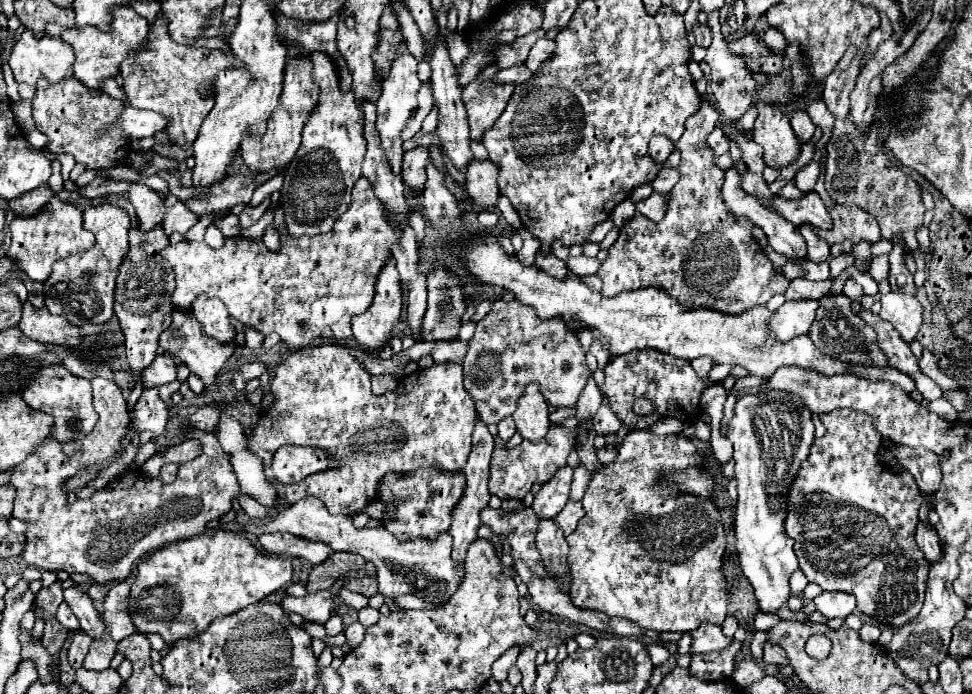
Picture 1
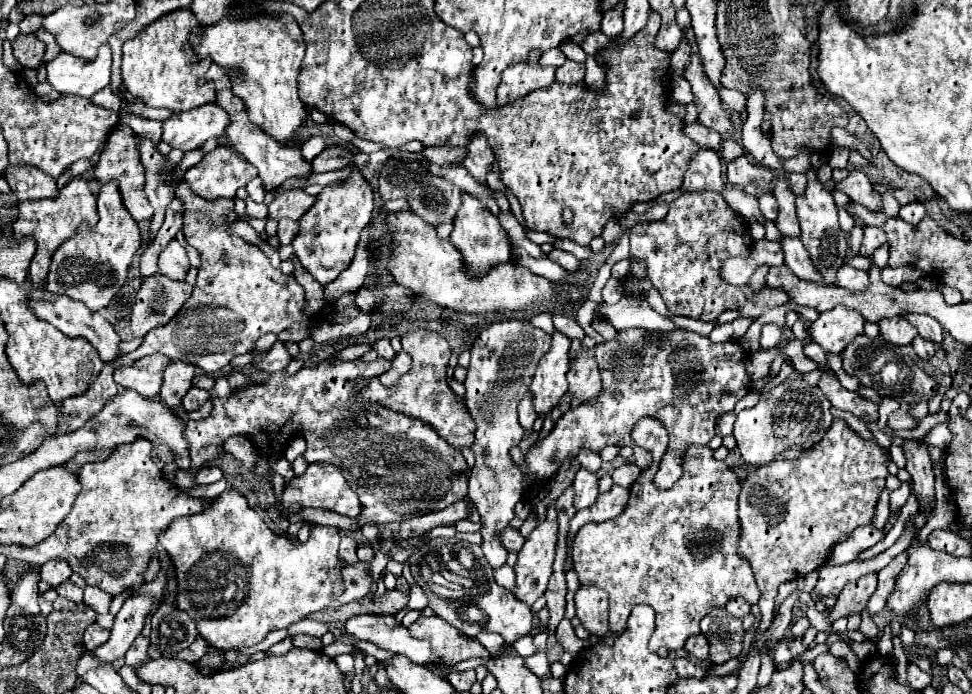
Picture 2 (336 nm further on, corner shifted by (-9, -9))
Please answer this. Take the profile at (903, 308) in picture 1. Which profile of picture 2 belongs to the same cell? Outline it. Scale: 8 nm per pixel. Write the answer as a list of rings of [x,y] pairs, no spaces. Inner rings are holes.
[[[884,317],[878,321],[878,327],[880,327],[880,335],[894,343],[894,345],[910,345],[912,339],[918,335],[918,331],[902,317]]]

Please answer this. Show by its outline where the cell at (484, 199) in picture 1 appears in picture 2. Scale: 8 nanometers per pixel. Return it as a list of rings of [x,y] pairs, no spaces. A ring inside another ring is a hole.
[[[474,137],[468,145],[468,155],[464,159],[464,167],[478,183],[486,183],[486,175],[494,165],[494,153],[486,143],[486,137]]]

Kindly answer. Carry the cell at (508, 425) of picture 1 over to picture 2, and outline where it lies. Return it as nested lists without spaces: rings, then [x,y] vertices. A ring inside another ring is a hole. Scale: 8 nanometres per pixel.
[[[530,391],[526,393],[526,397],[522,397],[522,401],[520,401],[520,405],[518,405],[518,421],[520,421],[520,425],[524,427],[524,429],[530,429],[532,427],[532,423],[536,421],[536,413],[534,413],[534,407],[530,405]]]

